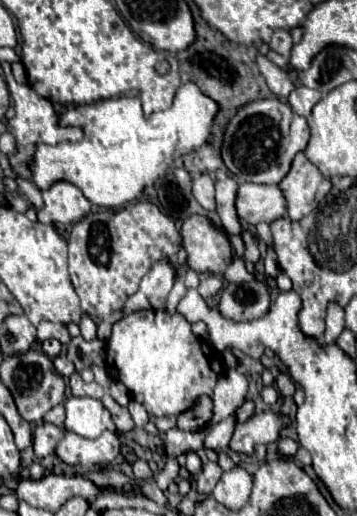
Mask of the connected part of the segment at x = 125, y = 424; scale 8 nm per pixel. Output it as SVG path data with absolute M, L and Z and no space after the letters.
M104 393L104 397L102 397L102 403L108 407L108 411L112 413L112 421L114 421L114 425L116 425L116 429L118 429L118 433L126 433L126 431L130 431L132 429L132 417L130 417L130 413L128 413L128 409L126 407L122 407L122 405L118 405L108 393Z

